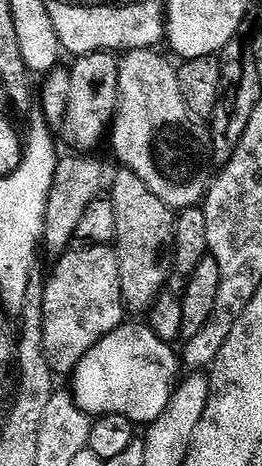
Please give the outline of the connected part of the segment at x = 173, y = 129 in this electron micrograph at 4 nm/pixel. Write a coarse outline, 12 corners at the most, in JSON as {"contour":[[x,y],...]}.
{"contour":[[154,48],[119,62],[118,164],[161,203],[198,206],[208,122]]}

